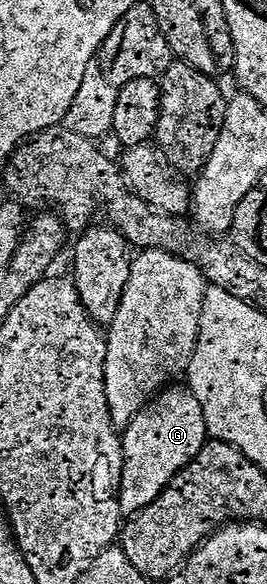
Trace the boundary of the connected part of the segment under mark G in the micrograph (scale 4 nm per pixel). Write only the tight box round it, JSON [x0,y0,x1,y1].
[121,386,209,517]

